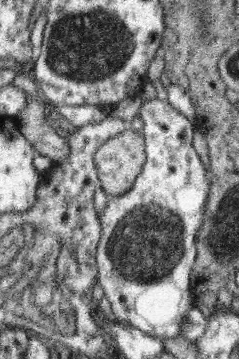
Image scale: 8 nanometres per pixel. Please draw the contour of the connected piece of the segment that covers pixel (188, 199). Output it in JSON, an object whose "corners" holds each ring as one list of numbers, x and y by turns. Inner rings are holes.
{"corners":[[161,97,141,102,139,117,144,122,143,136,147,161,132,189,124,195,108,197,99,220,101,237,95,260,98,280,112,312,121,322,146,334,164,339,181,335,181,322,194,307,190,276,197,254,197,234,203,227,205,205,209,199,206,170,193,147,193,125]]}

